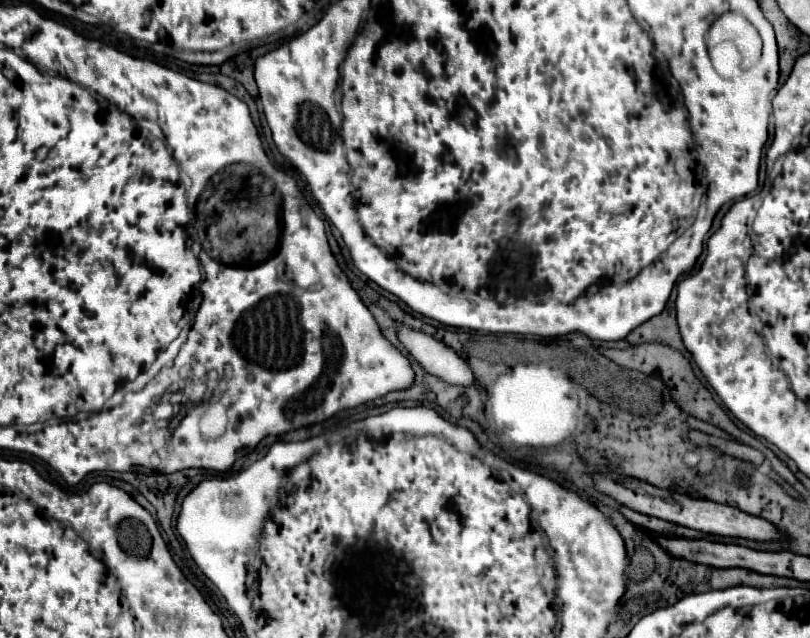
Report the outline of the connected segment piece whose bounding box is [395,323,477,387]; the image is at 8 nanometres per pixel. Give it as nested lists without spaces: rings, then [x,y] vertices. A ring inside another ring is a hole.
[[[405,323],[397,325],[397,337],[401,345],[409,351],[409,355],[425,369],[425,373],[459,387],[471,387],[475,385],[477,377],[471,369],[471,365],[447,343],[413,329]]]

